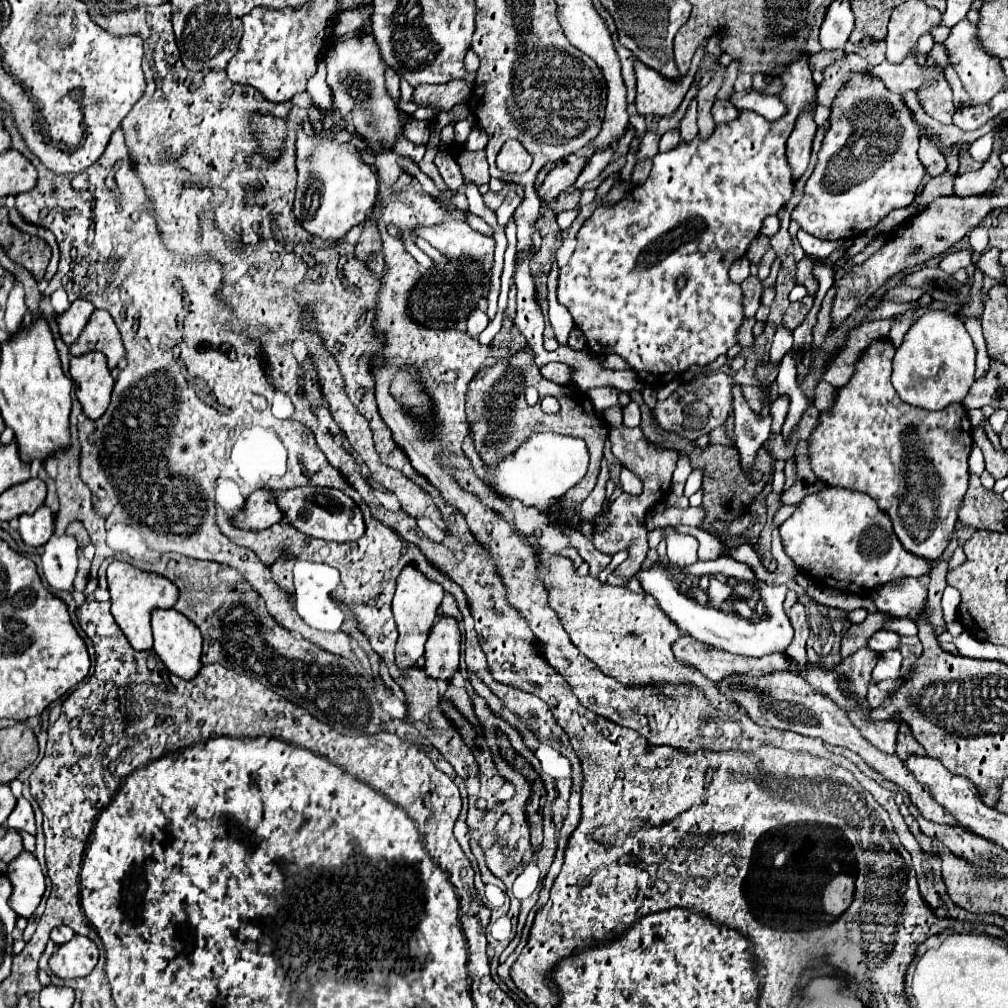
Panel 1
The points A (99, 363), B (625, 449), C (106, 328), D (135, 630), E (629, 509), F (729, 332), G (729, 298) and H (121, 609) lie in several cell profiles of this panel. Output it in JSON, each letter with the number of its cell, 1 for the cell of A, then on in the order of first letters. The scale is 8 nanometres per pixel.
{"A":1,"B":2,"C":3,"D":4,"E":2,"F":5,"G":5,"H":4}

